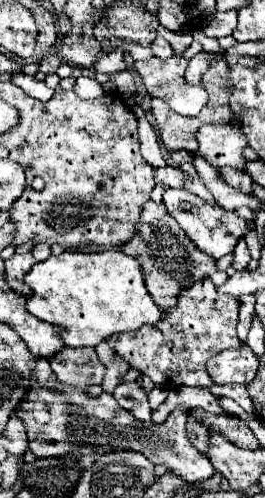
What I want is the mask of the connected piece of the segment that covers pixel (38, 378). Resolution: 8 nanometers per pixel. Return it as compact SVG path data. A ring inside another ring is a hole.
M39 359L33 375L31 389L27 397L17 407L19 419L27 427L29 449L37 457L57 457L73 451L65 451L65 443L83 443L83 445L111 445L113 449L131 449L145 453L155 465L165 463L173 473L181 475L185 481L201 481L215 473L211 461L193 449L185 433L187 411L175 409L163 425L145 423L135 419L125 411L113 395L103 393L99 399L89 399L85 391L65 387L59 383L49 367L47 359Z

